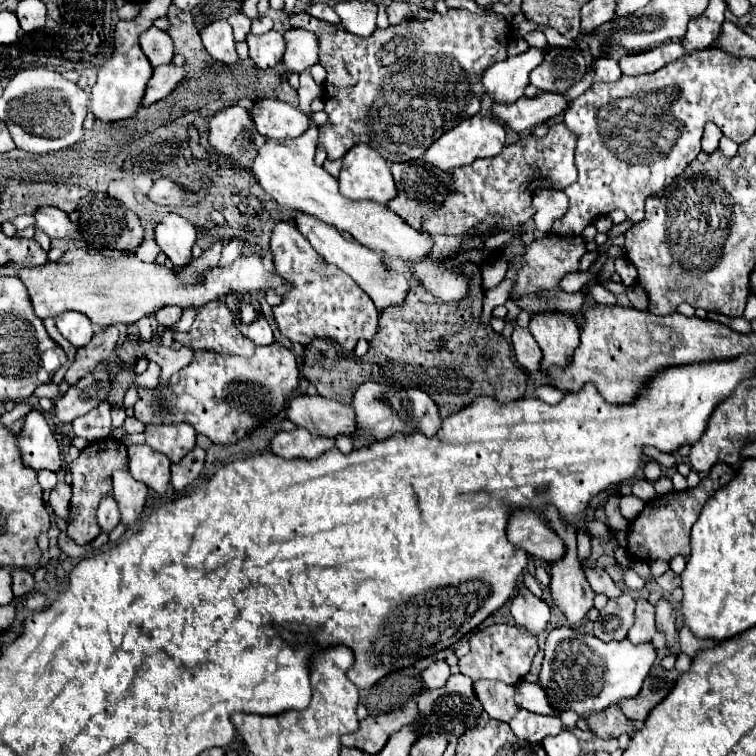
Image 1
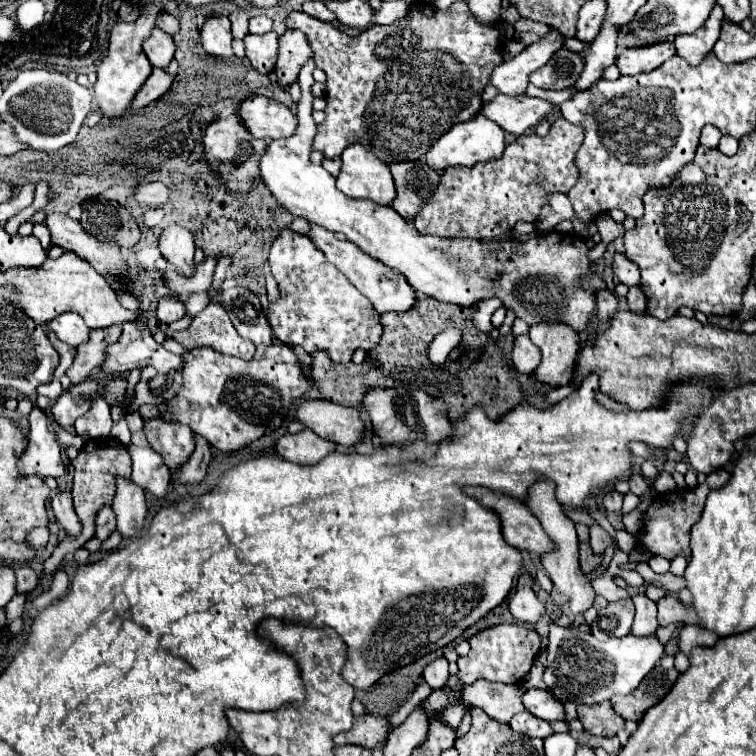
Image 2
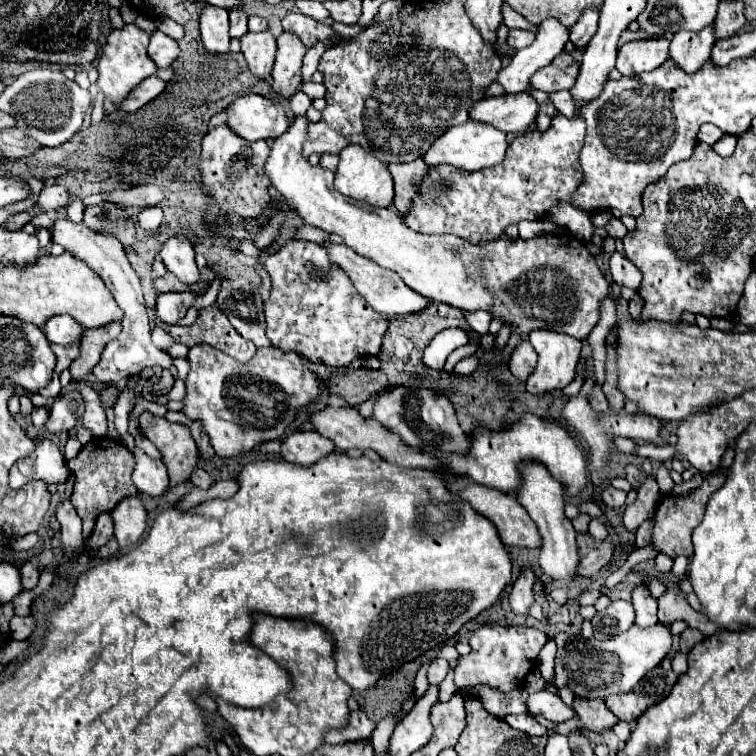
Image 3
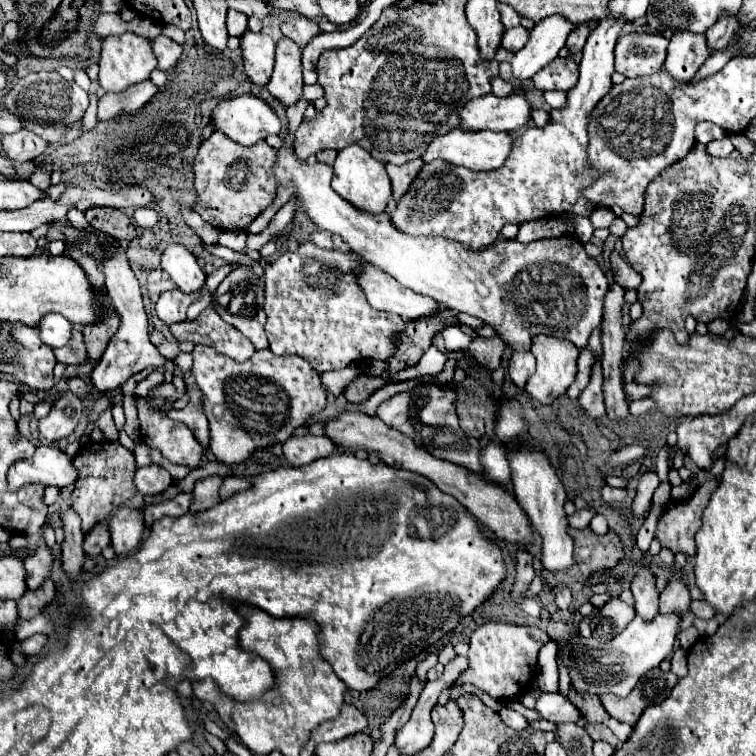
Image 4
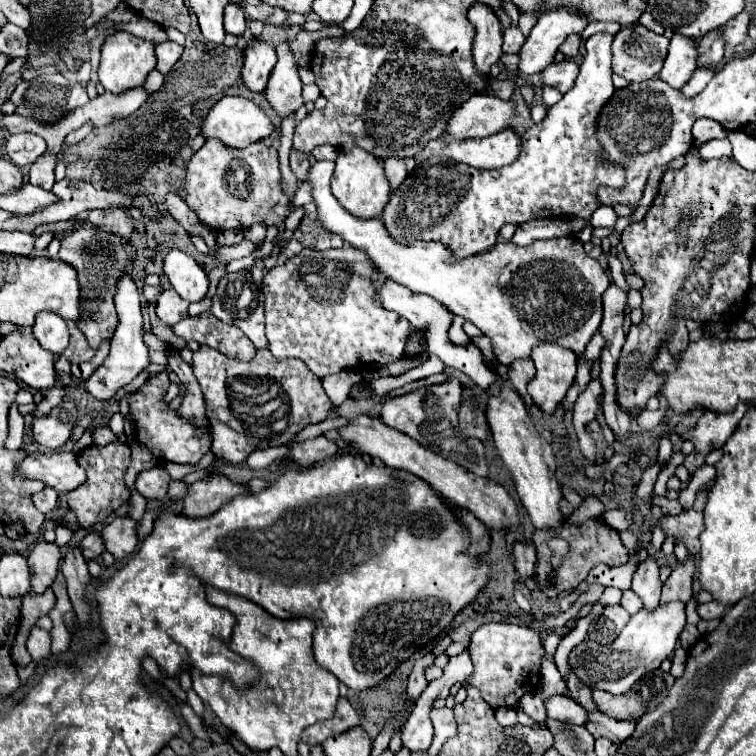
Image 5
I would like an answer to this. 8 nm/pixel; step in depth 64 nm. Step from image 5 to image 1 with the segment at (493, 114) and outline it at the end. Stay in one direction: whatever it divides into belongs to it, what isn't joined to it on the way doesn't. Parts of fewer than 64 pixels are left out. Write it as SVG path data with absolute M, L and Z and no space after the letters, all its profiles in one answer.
M542 92L534 98L520 98L512 104L494 104L492 114L502 120L508 128L514 132L524 132L530 128L536 128L544 124L546 120L558 116L562 110L566 110L568 100L564 100L562 94L556 92Z

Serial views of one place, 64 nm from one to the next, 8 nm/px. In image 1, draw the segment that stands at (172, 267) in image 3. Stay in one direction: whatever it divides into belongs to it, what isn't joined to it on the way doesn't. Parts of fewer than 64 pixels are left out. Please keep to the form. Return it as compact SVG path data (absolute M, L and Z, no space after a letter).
M164 214L164 220L156 226L156 242L174 266L184 268L192 262L196 228L178 214Z

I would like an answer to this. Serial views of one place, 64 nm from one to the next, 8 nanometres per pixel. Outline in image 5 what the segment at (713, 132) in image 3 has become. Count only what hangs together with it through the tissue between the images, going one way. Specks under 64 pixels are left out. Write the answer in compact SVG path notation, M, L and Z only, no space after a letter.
M700 118L694 122L694 128L692 128L692 136L694 136L694 146L702 146L704 142L708 140L714 140L714 138L726 138L726 130L724 126L720 126L716 120L710 120L710 118Z

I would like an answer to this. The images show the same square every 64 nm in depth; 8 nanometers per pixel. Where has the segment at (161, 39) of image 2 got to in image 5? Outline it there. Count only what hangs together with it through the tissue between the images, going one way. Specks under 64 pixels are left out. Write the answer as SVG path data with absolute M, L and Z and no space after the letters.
M162 42L156 46L156 58L158 58L158 64L156 64L156 70L162 72L162 74L168 74L172 70L172 66L180 60L182 56L182 46L176 44L176 42Z

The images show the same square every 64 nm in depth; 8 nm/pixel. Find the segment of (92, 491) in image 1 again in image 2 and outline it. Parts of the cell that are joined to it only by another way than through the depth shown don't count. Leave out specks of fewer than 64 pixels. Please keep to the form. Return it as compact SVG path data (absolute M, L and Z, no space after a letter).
M92 438L82 446L78 458L72 460L72 468L74 468L72 500L74 500L74 510L76 510L76 514L82 522L82 532L80 532L78 538L64 538L58 544L58 548L52 552L52 556L44 562L44 570L48 570L48 572L54 572L68 552L74 552L74 550L82 548L94 536L98 510L102 506L110 506L112 500L114 500L114 494L116 494L116 480L114 480L116 476L114 474L130 474L132 460L130 460L130 454L128 454L126 446L122 442L118 442L116 438Z

